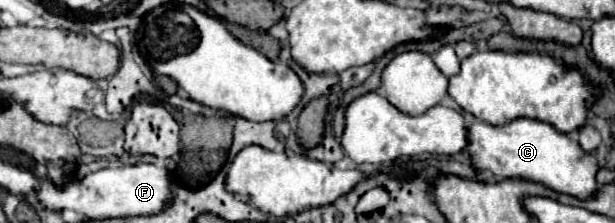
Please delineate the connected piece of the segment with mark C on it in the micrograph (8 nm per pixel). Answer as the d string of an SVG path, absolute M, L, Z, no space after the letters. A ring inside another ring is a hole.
M519 118L505 126L493 126L487 122L473 122L467 126L467 146L471 166L477 172L489 172L495 178L523 178L541 182L543 186L571 194L577 198L587 198L599 190L595 174L599 170L597 160L581 150L579 142L557 132L551 124Z

